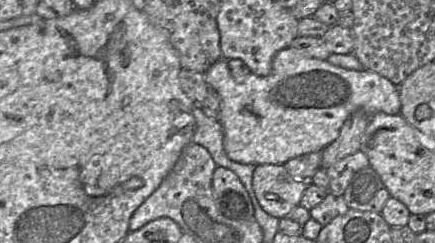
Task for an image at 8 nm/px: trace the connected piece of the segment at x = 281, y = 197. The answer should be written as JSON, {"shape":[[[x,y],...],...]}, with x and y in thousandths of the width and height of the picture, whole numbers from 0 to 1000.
{"shape":[[[591,679],[582,712],[582,778],[602,860],[639,901],[660,885],[685,844],[710,745],[690,745],[664,720],[653,679]]]}

